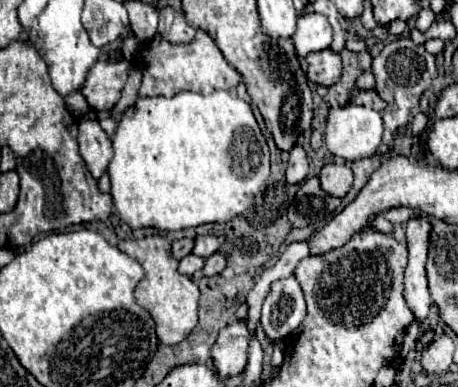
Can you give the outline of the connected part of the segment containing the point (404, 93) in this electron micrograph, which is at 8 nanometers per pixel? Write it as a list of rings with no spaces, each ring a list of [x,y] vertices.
[[[396,38],[386,44],[384,50],[372,60],[372,72],[376,76],[376,92],[386,102],[386,108],[382,112],[384,142],[378,150],[378,154],[386,154],[390,150],[394,134],[410,122],[410,114],[418,106],[422,92],[436,78],[436,56],[432,56],[424,48],[424,44],[414,44],[410,38]]]

